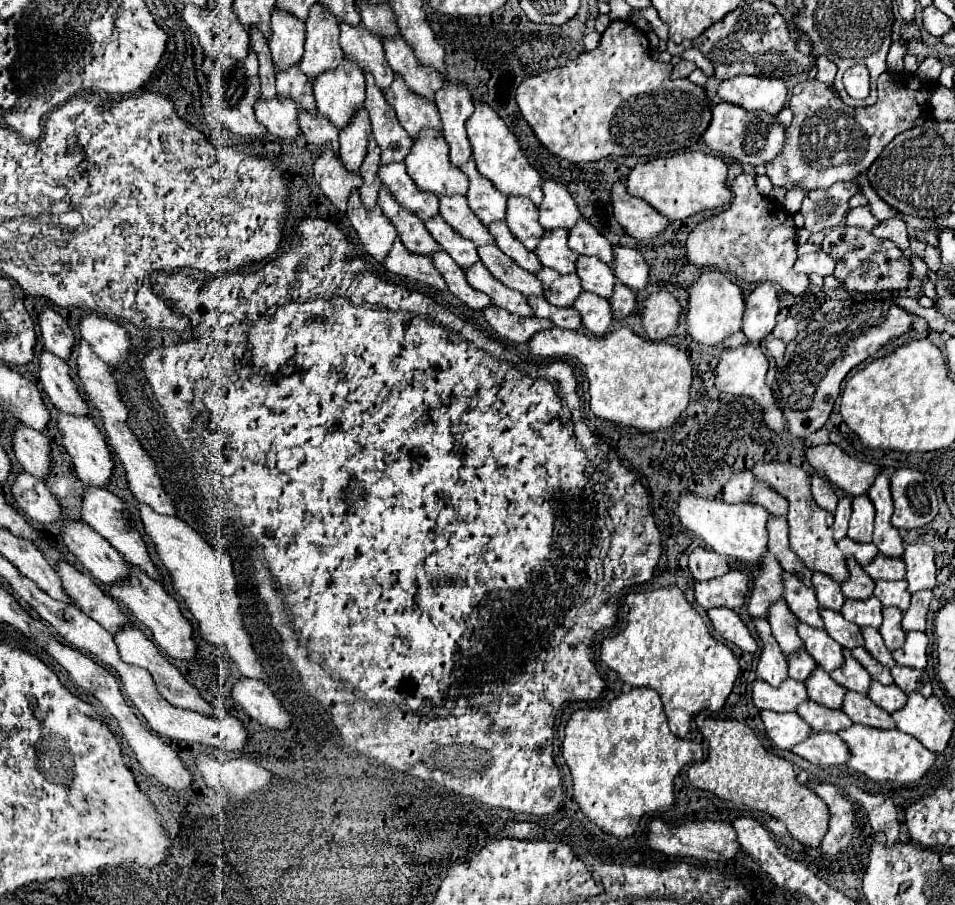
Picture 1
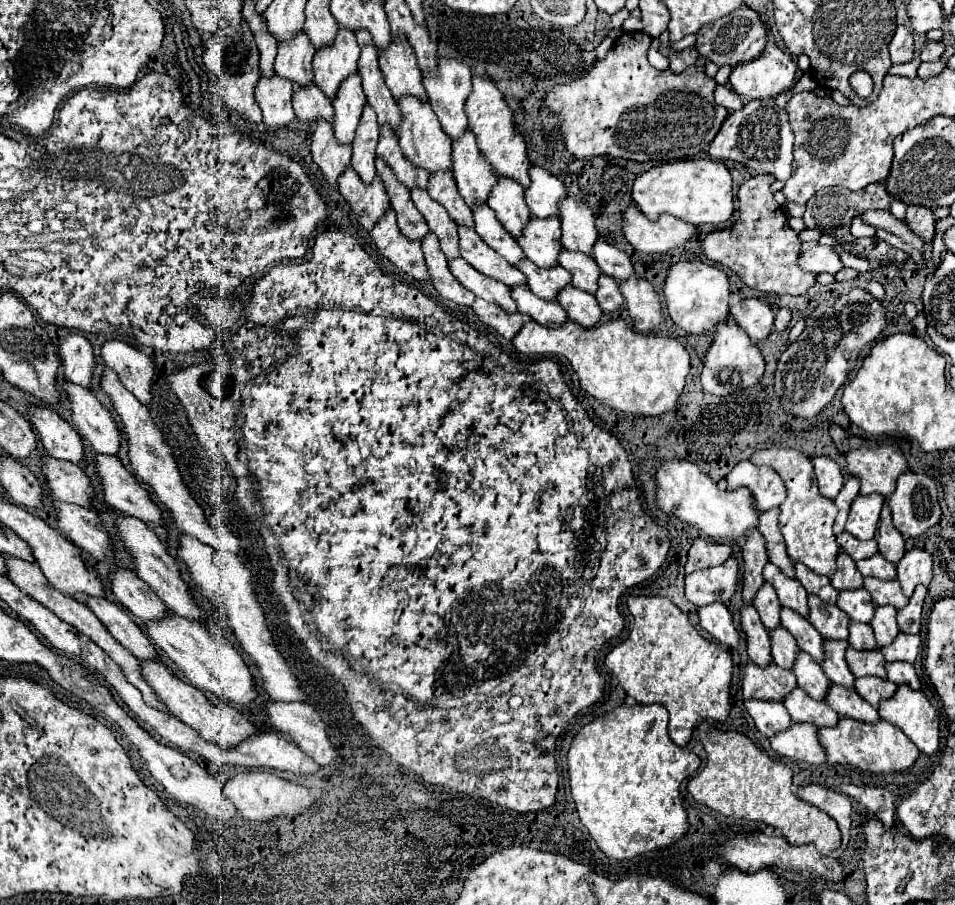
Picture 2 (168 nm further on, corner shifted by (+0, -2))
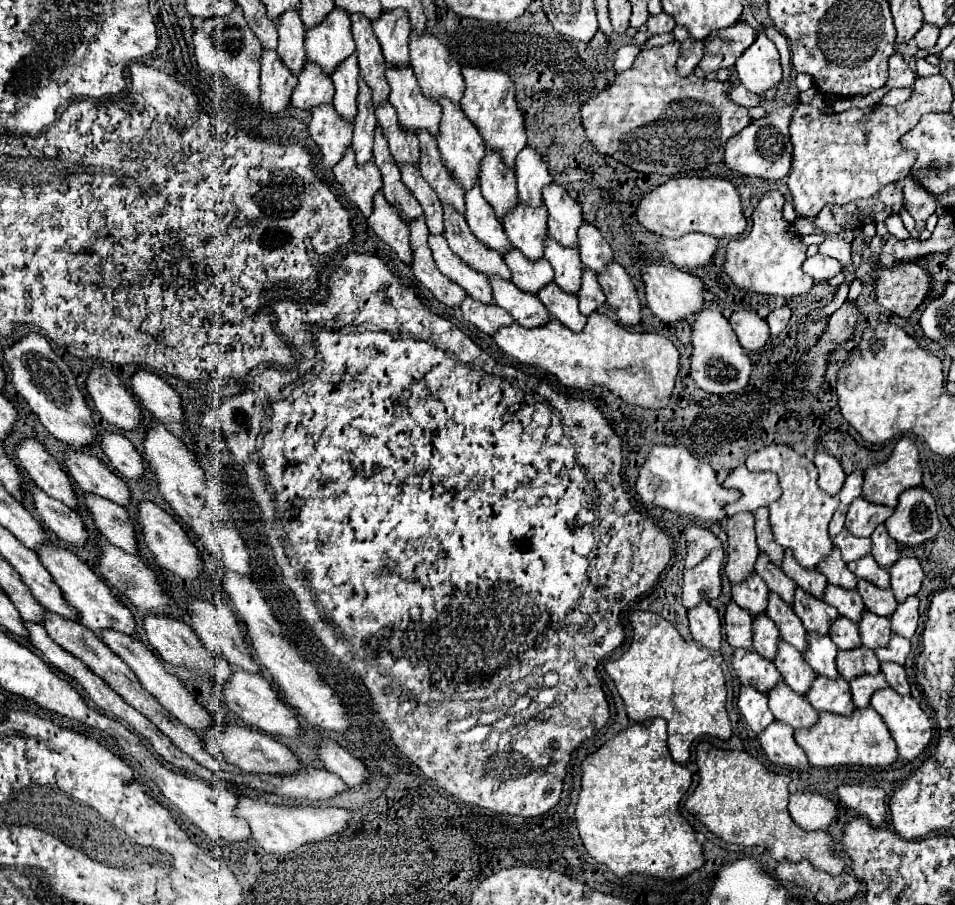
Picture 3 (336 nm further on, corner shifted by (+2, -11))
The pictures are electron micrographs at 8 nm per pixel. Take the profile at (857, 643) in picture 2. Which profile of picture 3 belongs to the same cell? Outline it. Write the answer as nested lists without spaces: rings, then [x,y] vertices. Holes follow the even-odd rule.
[[[838,616],[838,618],[832,622],[828,636],[832,638],[832,642],[834,642],[840,650],[852,650],[852,648],[860,646],[858,624],[854,624],[852,620],[846,620],[844,616]]]

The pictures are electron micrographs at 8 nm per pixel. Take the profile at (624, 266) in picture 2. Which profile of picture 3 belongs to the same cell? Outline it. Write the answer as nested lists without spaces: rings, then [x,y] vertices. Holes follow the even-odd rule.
[[[582,222],[582,226],[578,228],[578,252],[582,264],[594,272],[600,272],[600,268],[604,268],[608,260],[612,260],[612,250],[608,242],[588,222]]]

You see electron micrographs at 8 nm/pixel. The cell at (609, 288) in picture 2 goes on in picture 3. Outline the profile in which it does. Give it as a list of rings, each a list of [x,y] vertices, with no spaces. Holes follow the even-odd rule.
[[[582,268],[582,286],[580,286],[580,312],[590,316],[606,302],[606,296],[600,292],[600,284],[596,280],[596,272]]]

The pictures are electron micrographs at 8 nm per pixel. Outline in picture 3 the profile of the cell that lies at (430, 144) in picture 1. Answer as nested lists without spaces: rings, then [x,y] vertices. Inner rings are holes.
[[[386,64],[386,78],[390,84],[388,100],[398,110],[400,124],[414,134],[418,134],[420,128],[426,128],[438,136],[440,104],[422,94],[412,66],[394,68],[392,64]]]

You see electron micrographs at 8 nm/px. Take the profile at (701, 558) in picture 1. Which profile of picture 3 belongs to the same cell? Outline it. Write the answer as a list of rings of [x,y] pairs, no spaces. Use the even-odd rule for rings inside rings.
[[[688,522],[686,524],[686,540],[688,540],[688,556],[686,556],[686,568],[694,568],[700,560],[708,556],[708,552],[716,546],[720,546],[720,540],[702,524]]]

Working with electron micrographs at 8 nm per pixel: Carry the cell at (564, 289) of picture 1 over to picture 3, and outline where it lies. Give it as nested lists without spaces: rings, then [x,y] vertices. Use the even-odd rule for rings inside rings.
[[[510,246],[508,252],[504,252],[504,260],[506,260],[506,266],[510,268],[512,282],[520,290],[536,294],[542,286],[550,284],[554,278],[552,266],[548,264],[546,258],[538,258],[536,262],[532,262],[526,256],[522,256],[522,252],[514,246]]]

